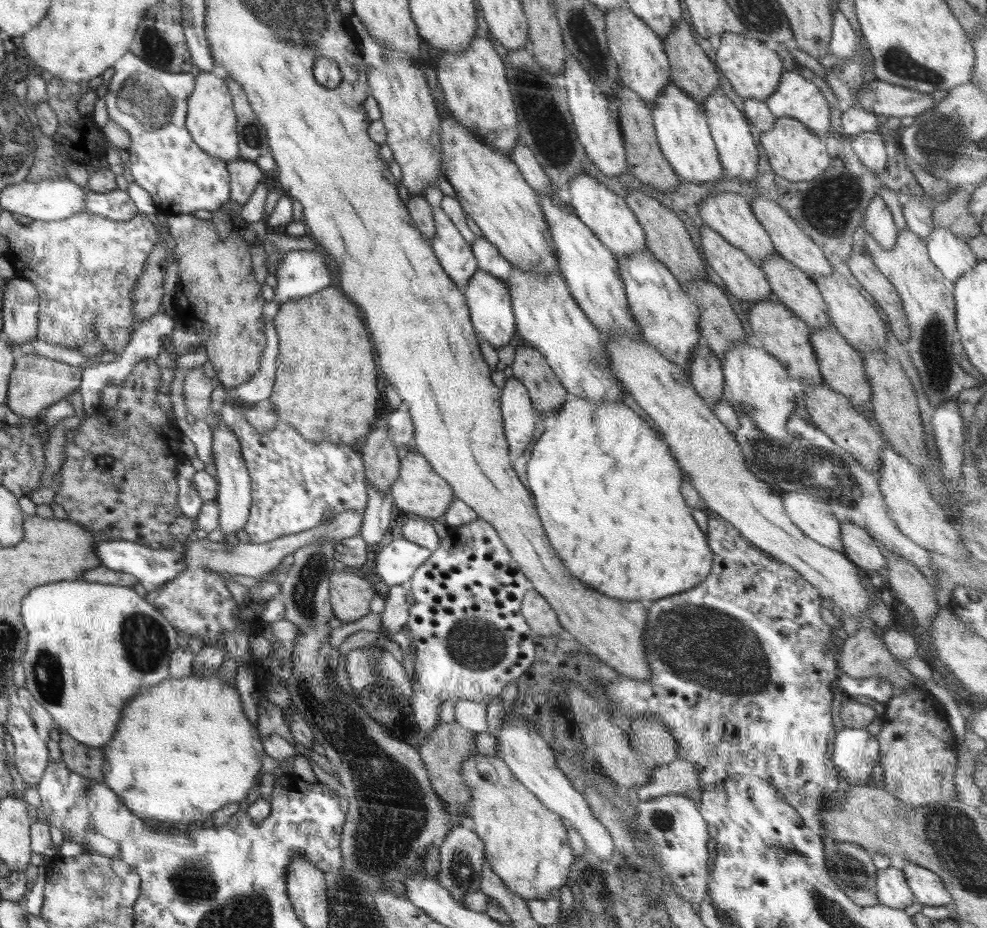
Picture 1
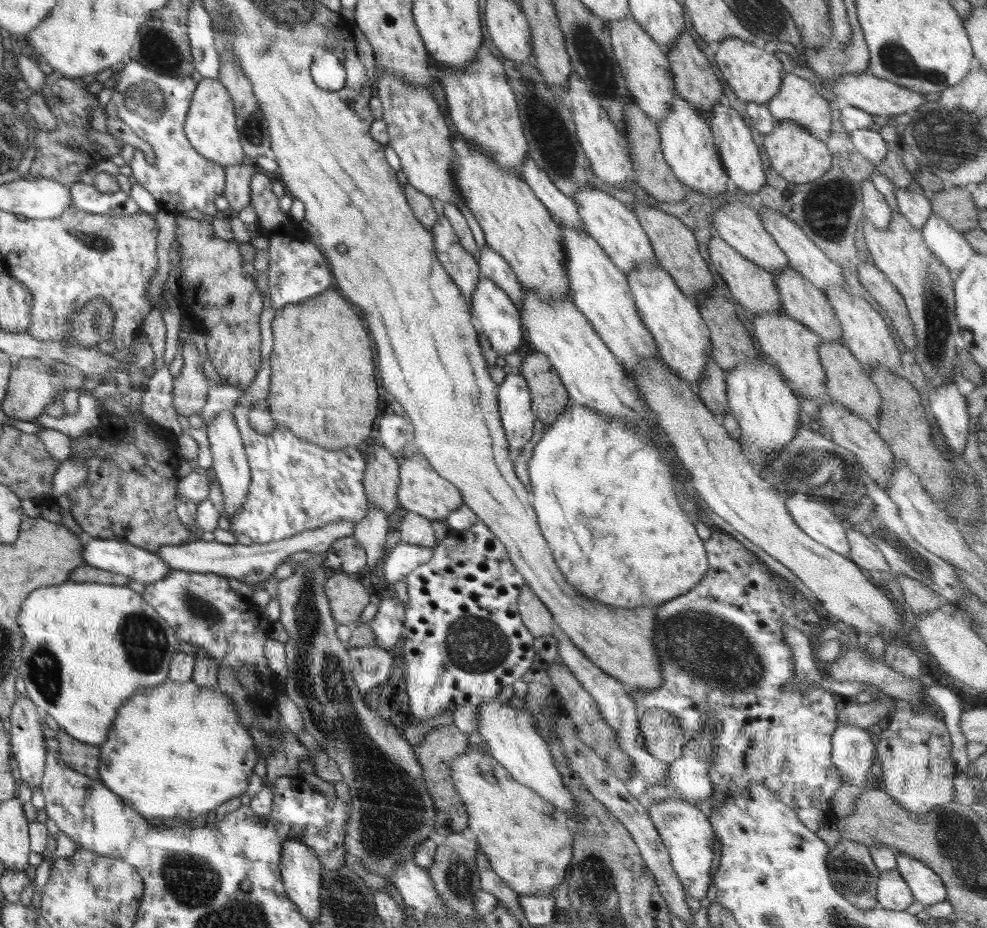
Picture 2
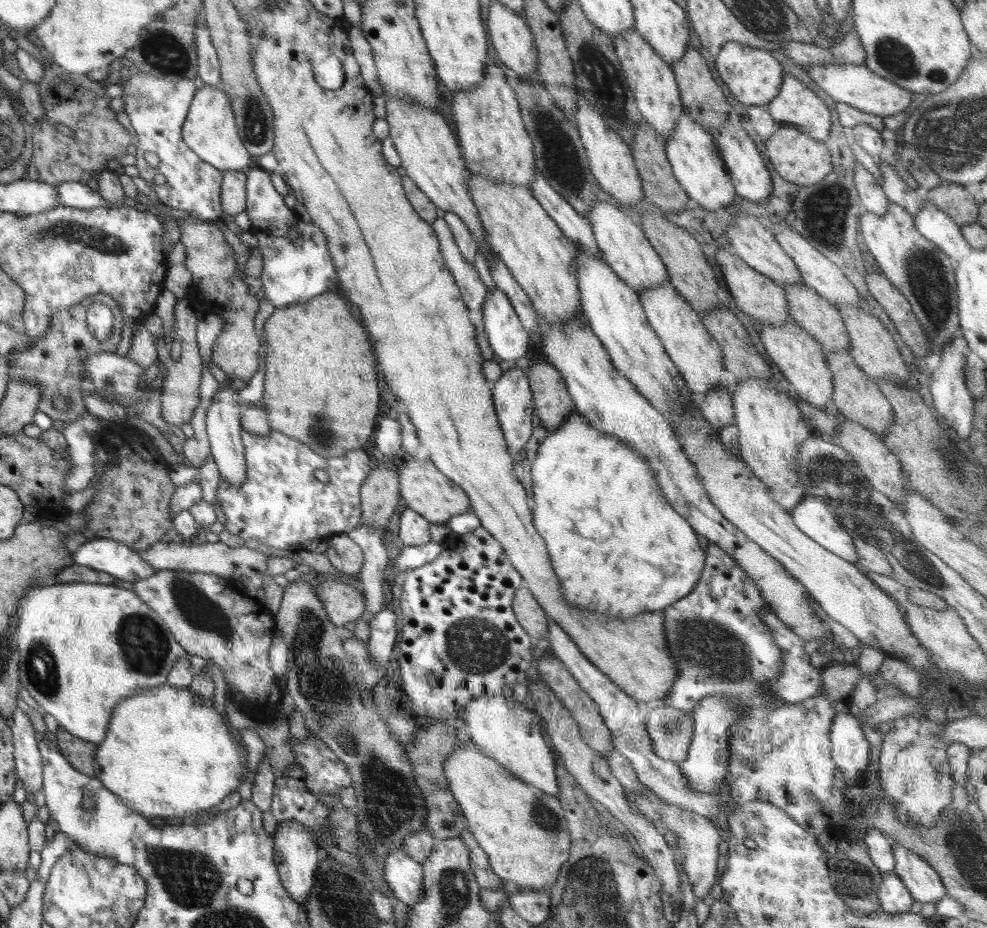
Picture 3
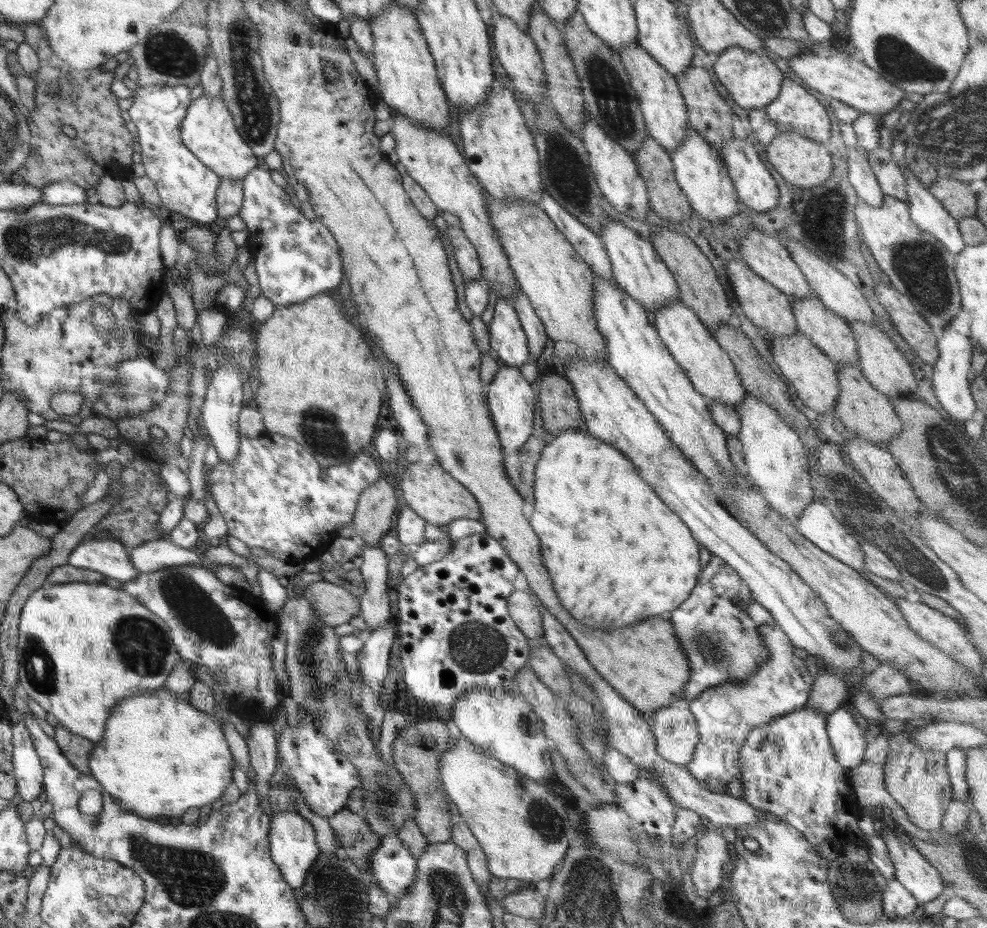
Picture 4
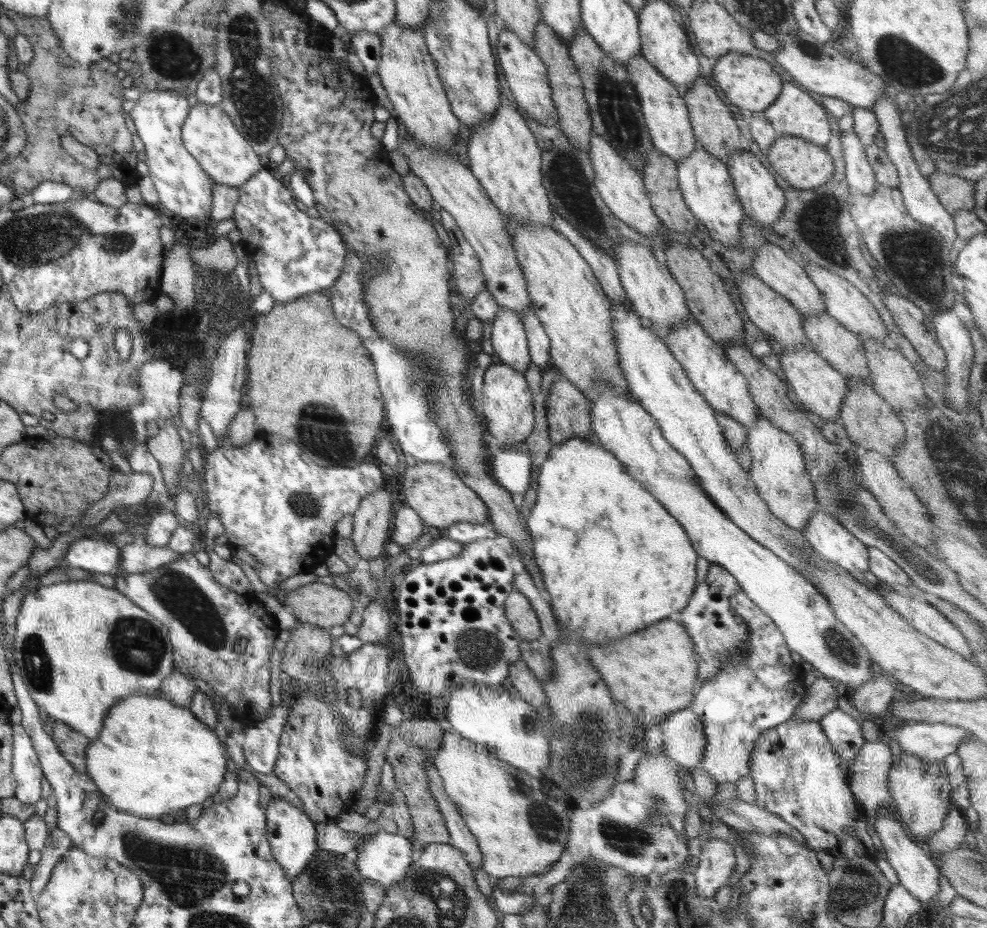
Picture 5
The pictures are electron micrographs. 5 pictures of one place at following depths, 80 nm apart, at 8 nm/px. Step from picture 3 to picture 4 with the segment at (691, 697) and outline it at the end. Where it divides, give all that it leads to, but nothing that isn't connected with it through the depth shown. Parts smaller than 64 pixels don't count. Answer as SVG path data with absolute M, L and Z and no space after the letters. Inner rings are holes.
M712 555L688 599L666 616L690 663L691 673L681 691L680 706L687 707L694 698L716 686L739 683L769 657L754 621L742 607L750 600L754 599L748 585L722 558ZM804 706L779 716L764 726L754 727L739 752L741 774L738 779L744 784L742 799L755 809L771 812L794 828L798 828L798 831L816 848L822 842L829 842L837 851L847 845L867 848L867 836L858 827L862 812L850 787L848 770L836 760L837 756L827 735L828 715L827 712L814 706Z

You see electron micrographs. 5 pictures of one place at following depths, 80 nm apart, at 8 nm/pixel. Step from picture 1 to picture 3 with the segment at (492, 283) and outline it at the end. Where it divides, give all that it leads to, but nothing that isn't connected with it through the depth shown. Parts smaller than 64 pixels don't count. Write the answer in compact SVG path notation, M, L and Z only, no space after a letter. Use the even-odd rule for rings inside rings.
M496 288L485 296L481 308L488 342L494 355L516 362L529 352L531 338L525 331L510 299Z

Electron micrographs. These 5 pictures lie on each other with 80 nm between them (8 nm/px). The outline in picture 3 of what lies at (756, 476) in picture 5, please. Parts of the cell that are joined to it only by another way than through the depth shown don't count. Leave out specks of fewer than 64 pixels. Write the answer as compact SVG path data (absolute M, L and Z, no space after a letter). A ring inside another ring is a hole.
M768 378L739 380L732 389L735 425L739 430L740 458L768 488L774 500L786 512L793 508L807 493L804 483L797 475L798 447L809 436L810 428L800 409L790 397L778 391Z

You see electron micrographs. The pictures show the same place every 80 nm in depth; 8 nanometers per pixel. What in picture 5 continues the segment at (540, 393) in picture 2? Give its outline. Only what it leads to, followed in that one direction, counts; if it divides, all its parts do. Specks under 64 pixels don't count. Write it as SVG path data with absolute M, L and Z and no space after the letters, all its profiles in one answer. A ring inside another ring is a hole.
M559 377L552 383L547 399L547 423L553 443L577 436L597 442L591 427L591 406L585 394L566 378Z

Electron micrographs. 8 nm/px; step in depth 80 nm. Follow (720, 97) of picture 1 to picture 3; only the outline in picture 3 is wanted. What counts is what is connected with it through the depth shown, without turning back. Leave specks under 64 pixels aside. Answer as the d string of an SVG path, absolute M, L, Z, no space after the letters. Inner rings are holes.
M729 120L726 121L722 128L716 132L715 140L737 196L752 202L769 198L773 189L771 174L764 165L755 143L750 139L742 124L735 126Z

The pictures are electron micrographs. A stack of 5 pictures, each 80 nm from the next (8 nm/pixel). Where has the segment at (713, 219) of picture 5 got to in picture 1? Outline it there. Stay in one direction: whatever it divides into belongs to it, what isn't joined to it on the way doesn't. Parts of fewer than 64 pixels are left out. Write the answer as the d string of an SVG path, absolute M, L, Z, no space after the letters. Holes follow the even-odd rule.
M670 80L666 89L654 101L651 116L662 155L681 180L692 184L708 184L720 182L723 179L723 166L702 105L678 89L678 86Z

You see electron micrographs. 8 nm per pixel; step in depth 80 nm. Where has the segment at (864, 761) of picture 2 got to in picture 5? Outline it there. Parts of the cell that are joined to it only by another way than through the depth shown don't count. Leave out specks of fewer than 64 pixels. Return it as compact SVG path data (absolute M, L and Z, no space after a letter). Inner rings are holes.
M836 708L824 715L819 720L819 724L832 748L849 765L858 756L862 745L866 742L858 720Z

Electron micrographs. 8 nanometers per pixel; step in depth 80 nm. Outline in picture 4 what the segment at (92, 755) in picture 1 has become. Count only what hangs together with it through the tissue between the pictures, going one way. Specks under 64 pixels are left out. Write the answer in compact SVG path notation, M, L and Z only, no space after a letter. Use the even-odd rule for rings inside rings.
M56 723L53 728L55 730L54 739L64 755L83 773L90 774L89 758L95 743L70 732L60 723Z

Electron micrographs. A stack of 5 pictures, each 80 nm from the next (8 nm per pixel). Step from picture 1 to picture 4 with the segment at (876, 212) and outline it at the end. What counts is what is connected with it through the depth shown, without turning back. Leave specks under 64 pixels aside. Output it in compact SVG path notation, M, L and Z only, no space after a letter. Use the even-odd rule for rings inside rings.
M849 150L847 173L860 201L875 207L883 203L884 194L868 162L868 156L862 150Z

